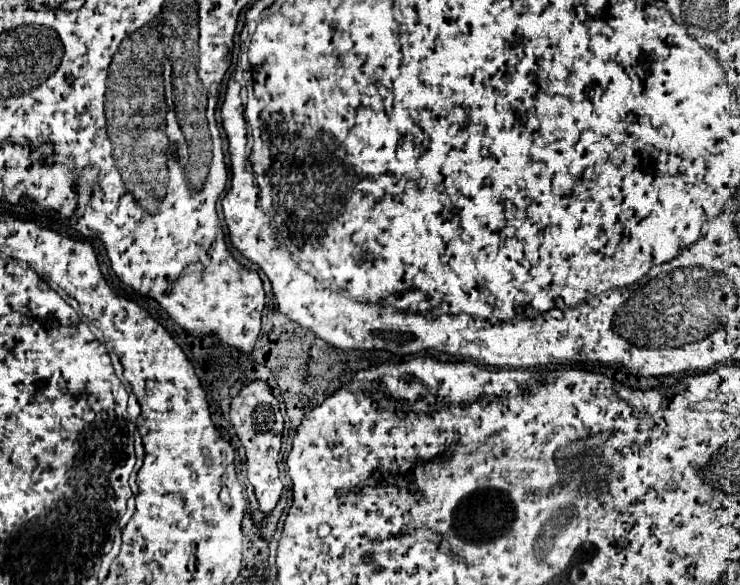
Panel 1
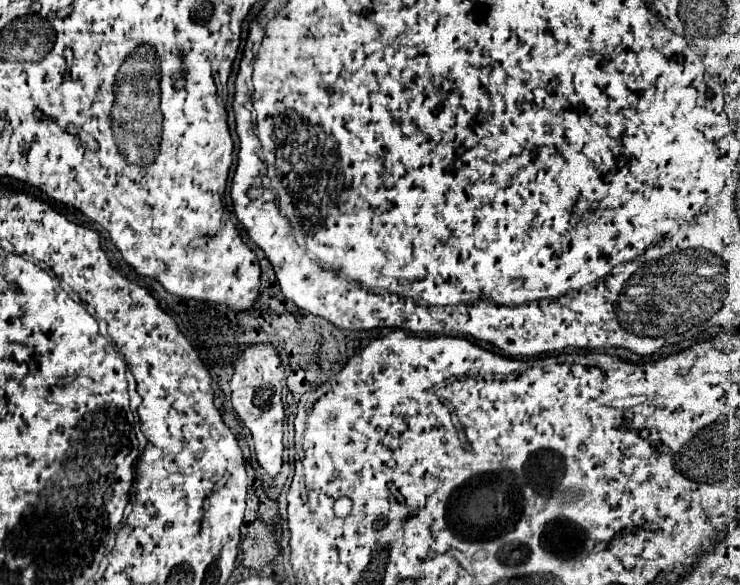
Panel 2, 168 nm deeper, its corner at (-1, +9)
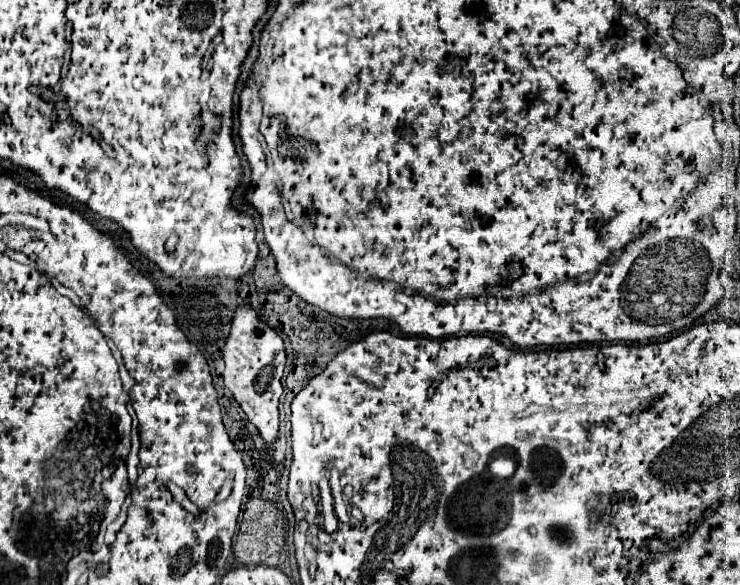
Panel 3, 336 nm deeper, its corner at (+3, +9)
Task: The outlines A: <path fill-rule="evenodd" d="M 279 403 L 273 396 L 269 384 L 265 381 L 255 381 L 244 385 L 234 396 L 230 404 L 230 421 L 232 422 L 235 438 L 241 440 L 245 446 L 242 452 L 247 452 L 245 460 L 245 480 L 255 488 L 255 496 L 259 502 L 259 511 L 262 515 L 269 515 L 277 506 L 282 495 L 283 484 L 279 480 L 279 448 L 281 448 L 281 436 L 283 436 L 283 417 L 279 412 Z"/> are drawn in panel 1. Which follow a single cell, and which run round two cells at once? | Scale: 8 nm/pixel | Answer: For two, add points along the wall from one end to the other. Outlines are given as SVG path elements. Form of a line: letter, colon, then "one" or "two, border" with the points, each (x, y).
A: one

